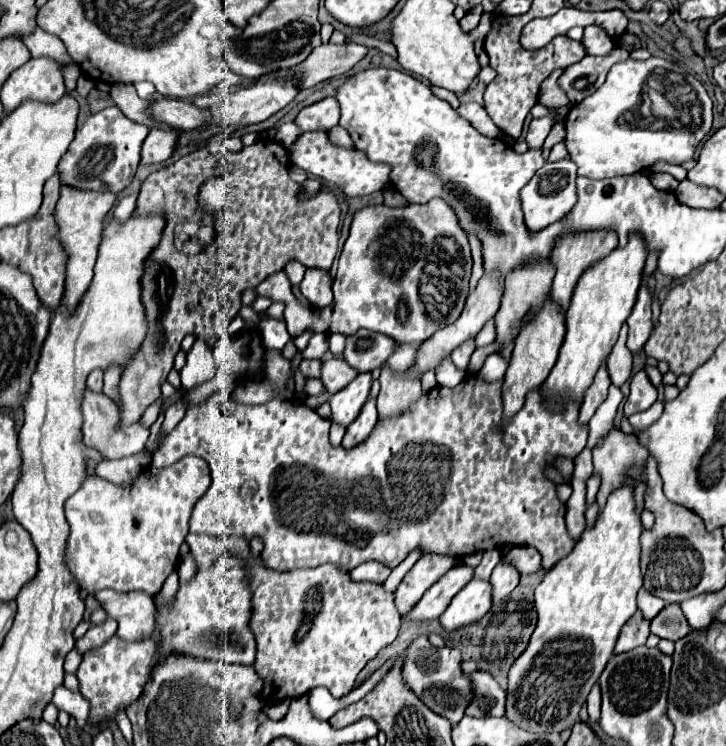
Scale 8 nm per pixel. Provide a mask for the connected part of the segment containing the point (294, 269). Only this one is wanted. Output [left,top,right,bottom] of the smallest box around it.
[285,261,305,285]

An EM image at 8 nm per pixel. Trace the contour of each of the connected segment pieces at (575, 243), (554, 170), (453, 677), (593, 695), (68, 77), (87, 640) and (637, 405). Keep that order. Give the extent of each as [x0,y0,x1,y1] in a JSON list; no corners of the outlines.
[[549,231,617,313],[521,157,577,231],[403,635,471,725],[587,683,601,723],[61,64,81,92],[77,619,117,655],[625,369,657,415]]

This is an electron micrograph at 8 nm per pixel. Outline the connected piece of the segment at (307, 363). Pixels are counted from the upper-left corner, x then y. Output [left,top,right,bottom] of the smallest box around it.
[299,359,323,379]

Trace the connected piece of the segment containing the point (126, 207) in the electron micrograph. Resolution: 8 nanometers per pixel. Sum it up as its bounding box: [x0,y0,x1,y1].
[113,195,137,223]

